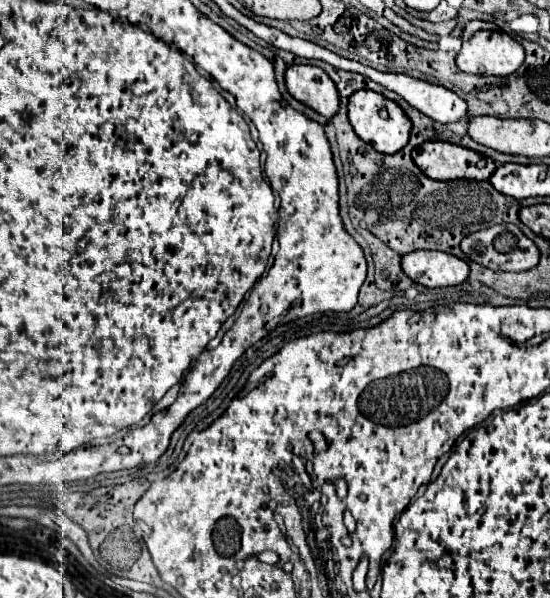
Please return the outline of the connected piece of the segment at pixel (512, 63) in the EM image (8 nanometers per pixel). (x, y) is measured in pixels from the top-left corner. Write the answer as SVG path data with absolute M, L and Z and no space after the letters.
M469 21L463 29L463 47L457 55L457 67L465 73L473 75L511 75L521 67L525 59L523 47L507 35L503 29L499 29L495 23L487 21Z

